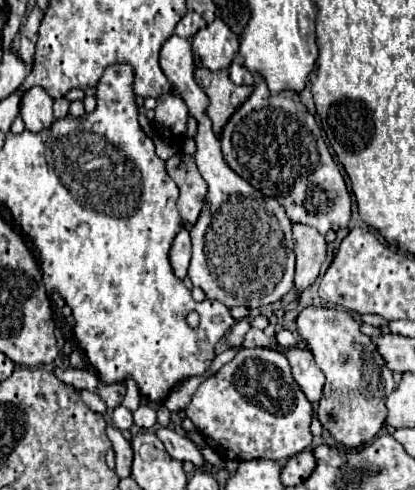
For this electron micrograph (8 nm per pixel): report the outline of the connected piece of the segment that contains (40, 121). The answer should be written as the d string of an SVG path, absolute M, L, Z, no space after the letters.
M32 87L30 91L26 91L26 95L22 97L20 115L30 133L40 133L54 123L52 103L54 101L50 99L50 95L46 95L46 91L42 91L42 87Z

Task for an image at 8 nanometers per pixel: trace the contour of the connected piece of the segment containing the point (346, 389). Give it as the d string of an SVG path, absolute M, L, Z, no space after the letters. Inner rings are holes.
M308 305L296 317L298 335L326 375L318 419L330 435L346 447L358 447L376 437L386 421L386 397L394 391L392 371L378 353L372 337L360 331L362 321L344 309Z

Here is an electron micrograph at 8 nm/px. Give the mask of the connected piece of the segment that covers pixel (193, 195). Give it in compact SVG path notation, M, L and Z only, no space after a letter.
M176 153L174 157L170 157L166 161L166 169L180 189L180 197L176 203L180 217L186 223L194 225L198 221L200 209L204 205L206 181L202 179L202 175L194 163L194 157L184 155L184 153Z

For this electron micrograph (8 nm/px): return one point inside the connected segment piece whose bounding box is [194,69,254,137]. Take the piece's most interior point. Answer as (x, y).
(225, 97)

